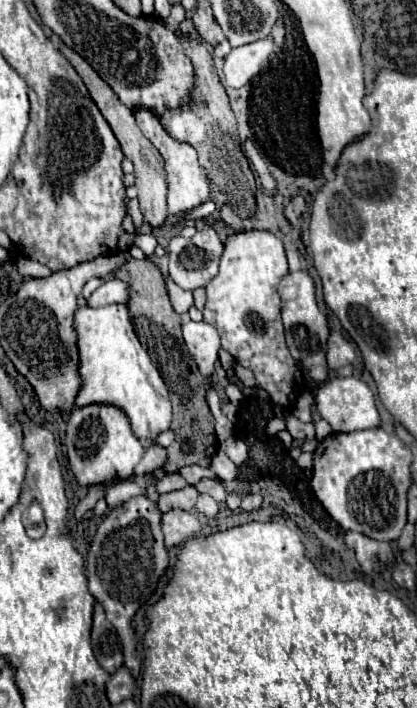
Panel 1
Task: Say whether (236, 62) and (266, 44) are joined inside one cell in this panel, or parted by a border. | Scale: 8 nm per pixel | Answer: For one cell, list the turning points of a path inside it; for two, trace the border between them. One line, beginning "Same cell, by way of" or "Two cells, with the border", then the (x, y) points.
Same cell, by way of (249, 61)

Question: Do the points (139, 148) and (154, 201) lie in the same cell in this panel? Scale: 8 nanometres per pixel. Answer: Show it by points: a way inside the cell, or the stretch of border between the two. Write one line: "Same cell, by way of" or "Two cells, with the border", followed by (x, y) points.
Same cell, by way of (147, 175)

